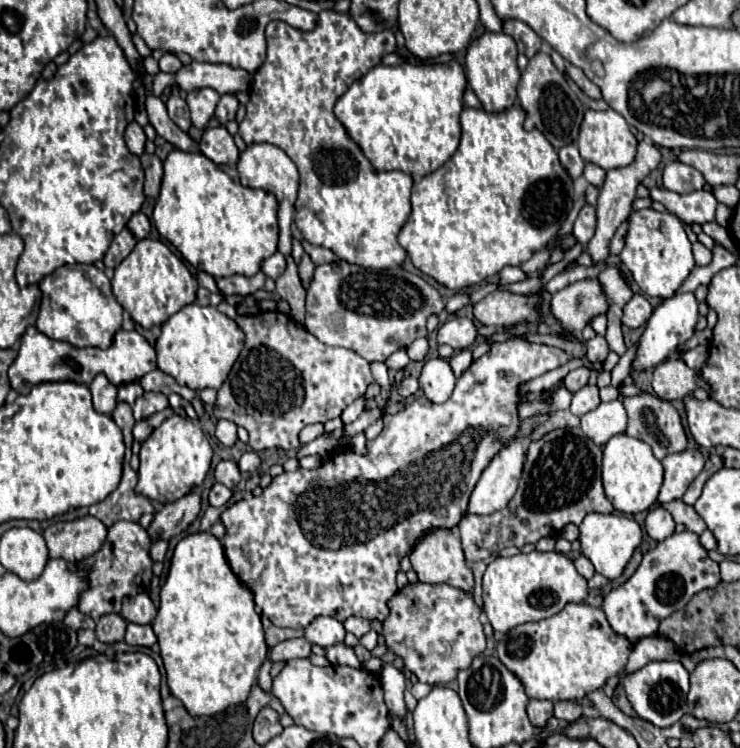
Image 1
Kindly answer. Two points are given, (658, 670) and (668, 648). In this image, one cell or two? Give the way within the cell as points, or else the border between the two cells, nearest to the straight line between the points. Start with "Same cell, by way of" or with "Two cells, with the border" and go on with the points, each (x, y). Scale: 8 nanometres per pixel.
Two cells, with the border (623, 672), (624, 675), (631, 675), (632, 673), (638, 671), (638, 669), (643, 669), (644, 665), (652, 663), (652, 661), (679, 661)

